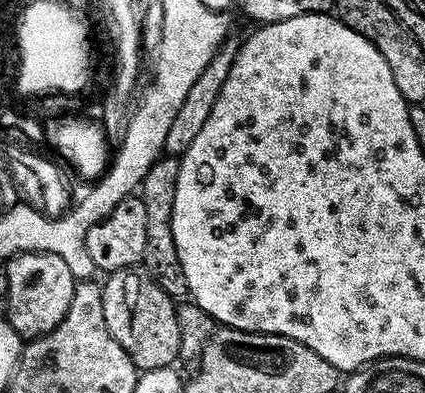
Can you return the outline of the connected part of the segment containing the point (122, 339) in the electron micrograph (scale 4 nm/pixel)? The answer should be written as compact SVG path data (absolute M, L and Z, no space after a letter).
M141 268L115 270L106 278L109 279L101 286L103 316L107 319L107 328L111 332L111 336L115 340L119 340L123 352L127 352L127 356L131 356L131 360L141 372L173 366L179 358L179 320L174 299L169 298L167 292L163 292L163 288L159 288L159 284L155 284L152 276L146 274Z

